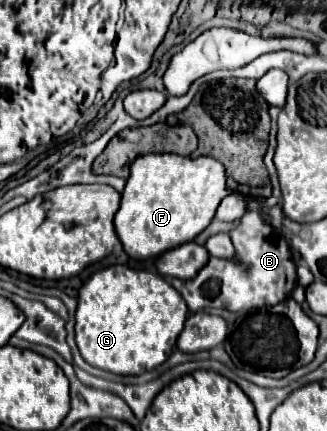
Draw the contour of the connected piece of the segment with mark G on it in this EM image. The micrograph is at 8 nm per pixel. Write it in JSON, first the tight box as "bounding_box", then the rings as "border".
{"bounding_box":[76,264,186,376],"border":[[[114,264],[94,272],[80,288],[76,344],[88,364],[122,376],[138,376],[168,360],[186,316],[186,302],[164,276]]]}

